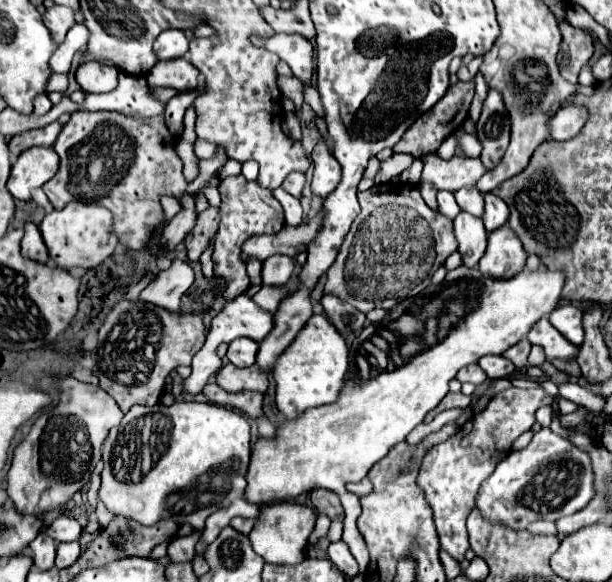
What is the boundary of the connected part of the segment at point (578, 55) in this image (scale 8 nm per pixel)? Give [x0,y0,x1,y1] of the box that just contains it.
[557,22,593,84]

